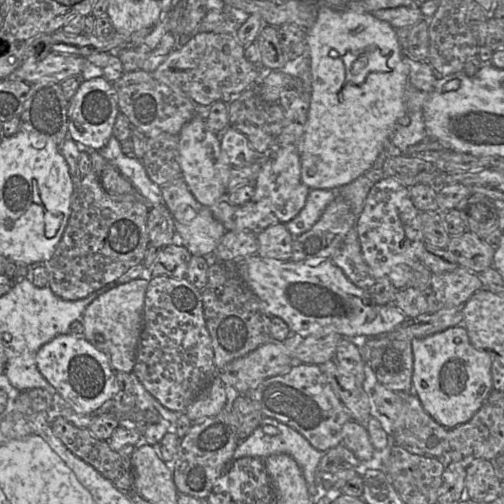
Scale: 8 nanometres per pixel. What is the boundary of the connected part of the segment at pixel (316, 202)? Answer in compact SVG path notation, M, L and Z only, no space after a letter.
M312 189L306 199L305 205L299 214L286 223L291 235L296 238L310 230L319 220L325 208L337 197L335 190Z

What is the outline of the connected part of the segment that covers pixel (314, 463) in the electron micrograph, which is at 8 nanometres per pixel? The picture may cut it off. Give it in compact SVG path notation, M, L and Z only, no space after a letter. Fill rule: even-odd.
M264 417L261 425L258 426L249 437L247 437L245 440L240 440L234 452L233 459L239 459L242 457L257 457L264 460L265 458L276 454L288 454L297 462L307 482L308 490L312 497L312 502L314 502L316 494L315 473L323 453L315 449L307 439L289 426L275 419ZM267 425L275 426L278 429L278 434L266 434L264 432L264 426Z

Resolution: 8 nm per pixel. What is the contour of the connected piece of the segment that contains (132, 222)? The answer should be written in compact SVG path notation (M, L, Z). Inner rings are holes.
M99 151L87 152L92 170L87 175L73 177L71 214L67 227L52 256L44 263L48 272L48 286L52 292L68 301L79 300L115 282L130 268L141 264L150 244L147 232L148 205L143 196L135 191L131 194L109 194L102 186L100 175L108 161Z

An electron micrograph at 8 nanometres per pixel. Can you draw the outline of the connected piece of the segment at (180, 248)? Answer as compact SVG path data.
M169 244L158 254L151 267L151 275L185 278L191 257L191 253L184 245Z

